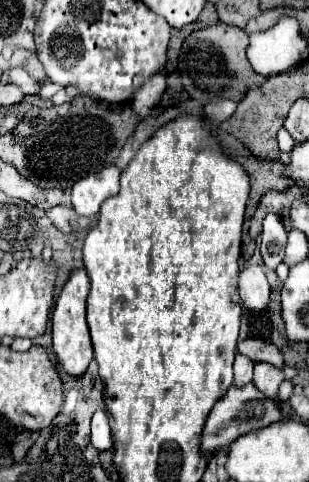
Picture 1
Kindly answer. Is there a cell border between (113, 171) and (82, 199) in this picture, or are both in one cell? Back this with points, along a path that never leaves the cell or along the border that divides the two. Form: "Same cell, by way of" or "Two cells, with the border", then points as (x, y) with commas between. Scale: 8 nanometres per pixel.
Same cell, by way of (96, 188), (85, 188)

